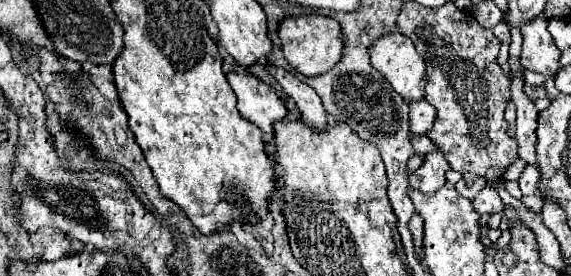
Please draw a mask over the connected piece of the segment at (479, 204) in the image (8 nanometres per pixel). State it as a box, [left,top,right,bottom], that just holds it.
[472,188,504,214]

